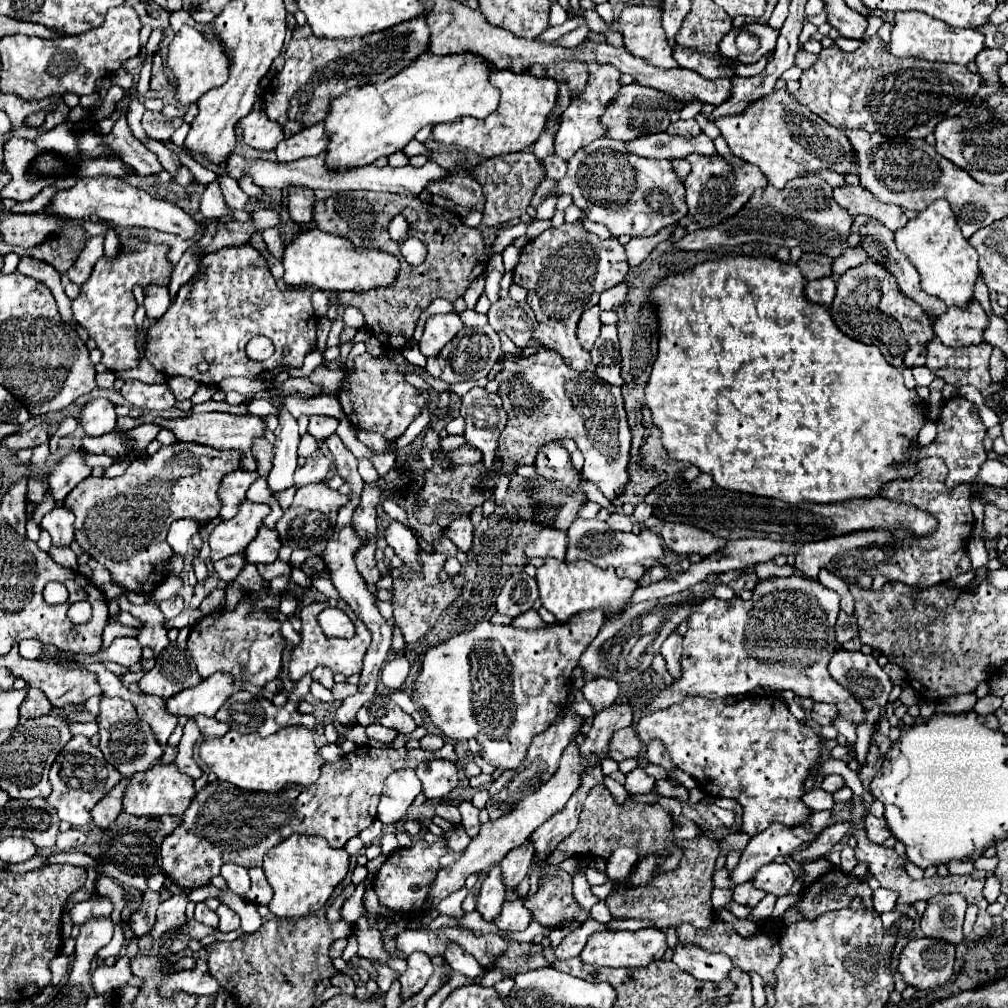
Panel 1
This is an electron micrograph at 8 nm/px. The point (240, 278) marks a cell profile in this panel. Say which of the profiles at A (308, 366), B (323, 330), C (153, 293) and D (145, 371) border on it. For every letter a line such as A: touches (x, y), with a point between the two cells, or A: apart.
A: touches (302, 363)
B: touches (315, 333)
C: touches (166, 310)
D: touches (154, 367)

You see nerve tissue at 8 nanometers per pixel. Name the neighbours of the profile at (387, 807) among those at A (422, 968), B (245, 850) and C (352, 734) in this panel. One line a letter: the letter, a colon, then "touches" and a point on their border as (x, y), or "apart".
A: apart
B: touches (383, 785)
C: apart

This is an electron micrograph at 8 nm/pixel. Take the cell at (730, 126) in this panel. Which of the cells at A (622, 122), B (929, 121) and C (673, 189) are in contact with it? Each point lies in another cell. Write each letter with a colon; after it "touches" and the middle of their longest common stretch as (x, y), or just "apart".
A: apart
B: touches (815, 113)
C: apart

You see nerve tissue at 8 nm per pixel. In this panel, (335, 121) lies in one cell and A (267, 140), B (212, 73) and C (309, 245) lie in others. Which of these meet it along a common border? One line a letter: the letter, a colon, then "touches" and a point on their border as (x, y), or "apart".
A: apart
B: apart
C: apart

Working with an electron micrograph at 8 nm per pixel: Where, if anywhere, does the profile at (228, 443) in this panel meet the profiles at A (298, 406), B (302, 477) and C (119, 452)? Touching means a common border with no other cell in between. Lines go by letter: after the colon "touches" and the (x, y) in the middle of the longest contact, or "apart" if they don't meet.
A: apart
B: apart
C: touches (140, 424)

